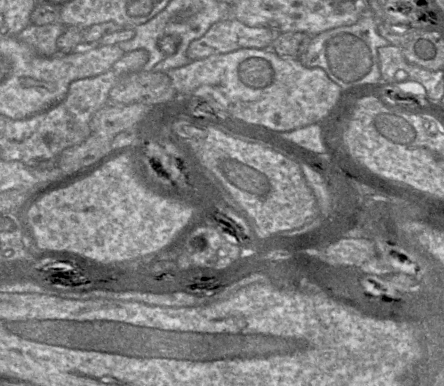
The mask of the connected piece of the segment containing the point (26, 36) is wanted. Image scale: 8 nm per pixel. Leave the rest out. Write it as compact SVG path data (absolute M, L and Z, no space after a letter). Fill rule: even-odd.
M60 21L43 26L30 23L17 38L32 47L38 55L51 57L59 53L57 40L65 28Z

